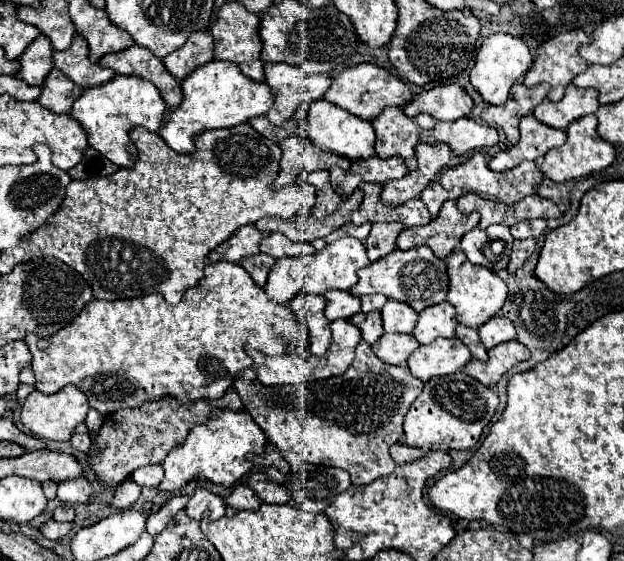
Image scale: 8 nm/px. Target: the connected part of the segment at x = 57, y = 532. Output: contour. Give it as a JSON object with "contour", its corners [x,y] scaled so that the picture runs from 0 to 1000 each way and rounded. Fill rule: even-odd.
{"contour":[[[80,925],[80,929],[74,929],[67,939],[64,939],[64,947],[67,947],[67,954],[74,957],[74,961],[83,961],[83,964],[99,964],[112,947],[115,947],[115,932],[93,932],[93,929],[87,929],[87,925]]]}

